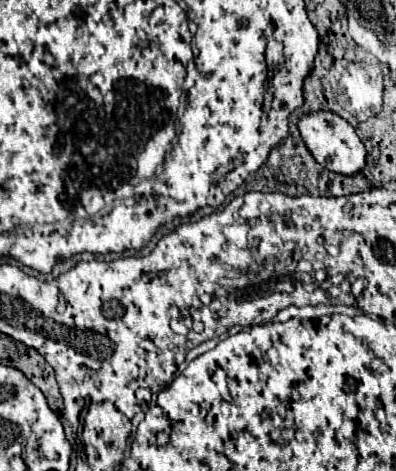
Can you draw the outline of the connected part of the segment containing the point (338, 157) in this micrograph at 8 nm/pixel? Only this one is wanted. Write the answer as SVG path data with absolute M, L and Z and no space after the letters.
M316 111L316 113L300 117L298 129L302 133L306 147L314 155L314 159L322 167L326 167L328 171L334 171L334 173L340 173L340 175L354 175L354 173L360 173L364 169L368 151L346 119L338 117L332 111Z

